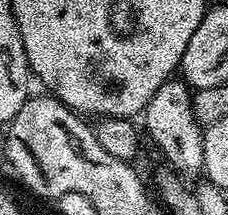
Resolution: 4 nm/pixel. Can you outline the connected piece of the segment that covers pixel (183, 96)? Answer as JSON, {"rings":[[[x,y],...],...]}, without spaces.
{"rings":[[[170,78],[151,94],[149,104],[143,113],[143,132],[149,135],[151,143],[157,147],[157,152],[166,160],[168,167],[177,174],[186,177],[198,175],[203,166],[203,128],[197,123],[193,114],[193,92],[188,84],[177,78]]]}

